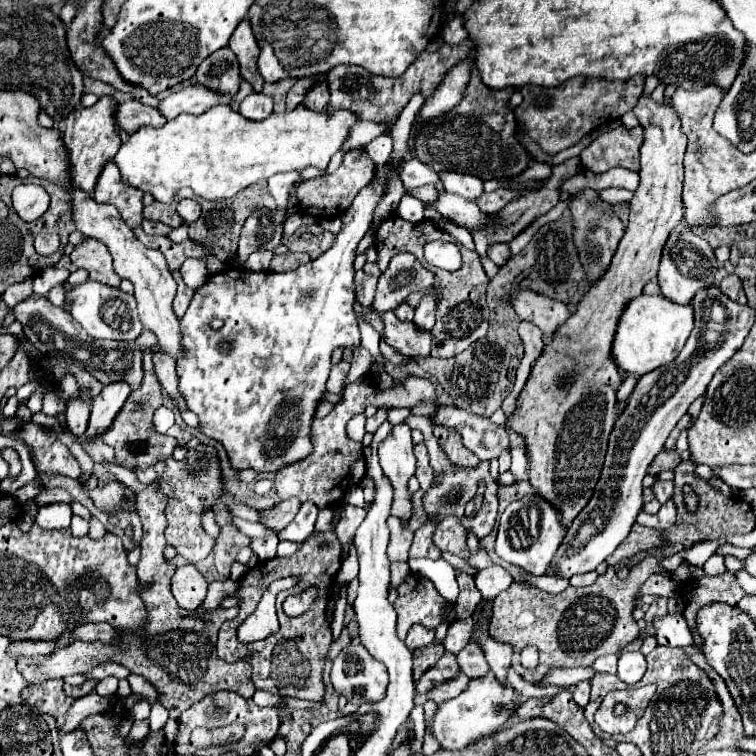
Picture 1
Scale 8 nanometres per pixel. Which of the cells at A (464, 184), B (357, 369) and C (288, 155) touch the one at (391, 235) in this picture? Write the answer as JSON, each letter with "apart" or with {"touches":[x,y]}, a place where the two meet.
{"A":"apart","B":"apart","C":"apart"}

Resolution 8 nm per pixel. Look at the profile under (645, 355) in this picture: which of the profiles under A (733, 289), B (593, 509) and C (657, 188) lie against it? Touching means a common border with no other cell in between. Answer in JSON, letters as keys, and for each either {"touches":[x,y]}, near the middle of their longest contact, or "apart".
{"A":"apart","B":{"touches":[681,349]},"C":{"touches":[616,331]}}

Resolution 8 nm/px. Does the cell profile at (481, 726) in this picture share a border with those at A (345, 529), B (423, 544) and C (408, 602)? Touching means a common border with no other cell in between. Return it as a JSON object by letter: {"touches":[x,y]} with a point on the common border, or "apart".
{"A":"apart","B":"apart","C":"apart"}

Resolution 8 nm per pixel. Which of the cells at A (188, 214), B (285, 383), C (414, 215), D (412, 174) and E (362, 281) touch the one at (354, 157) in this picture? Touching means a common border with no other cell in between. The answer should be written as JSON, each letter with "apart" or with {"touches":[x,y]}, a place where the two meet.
{"A":"apart","B":{"touches":[358,191]},"C":"apart","D":"apart","E":"apart"}

